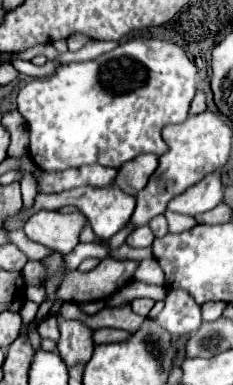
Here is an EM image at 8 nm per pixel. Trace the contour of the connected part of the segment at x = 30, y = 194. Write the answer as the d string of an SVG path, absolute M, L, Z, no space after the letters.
M24 173L24 179L22 179L22 197L24 197L24 207L28 209L28 205L32 205L32 201L36 199L36 183L32 181L32 175L30 173Z

